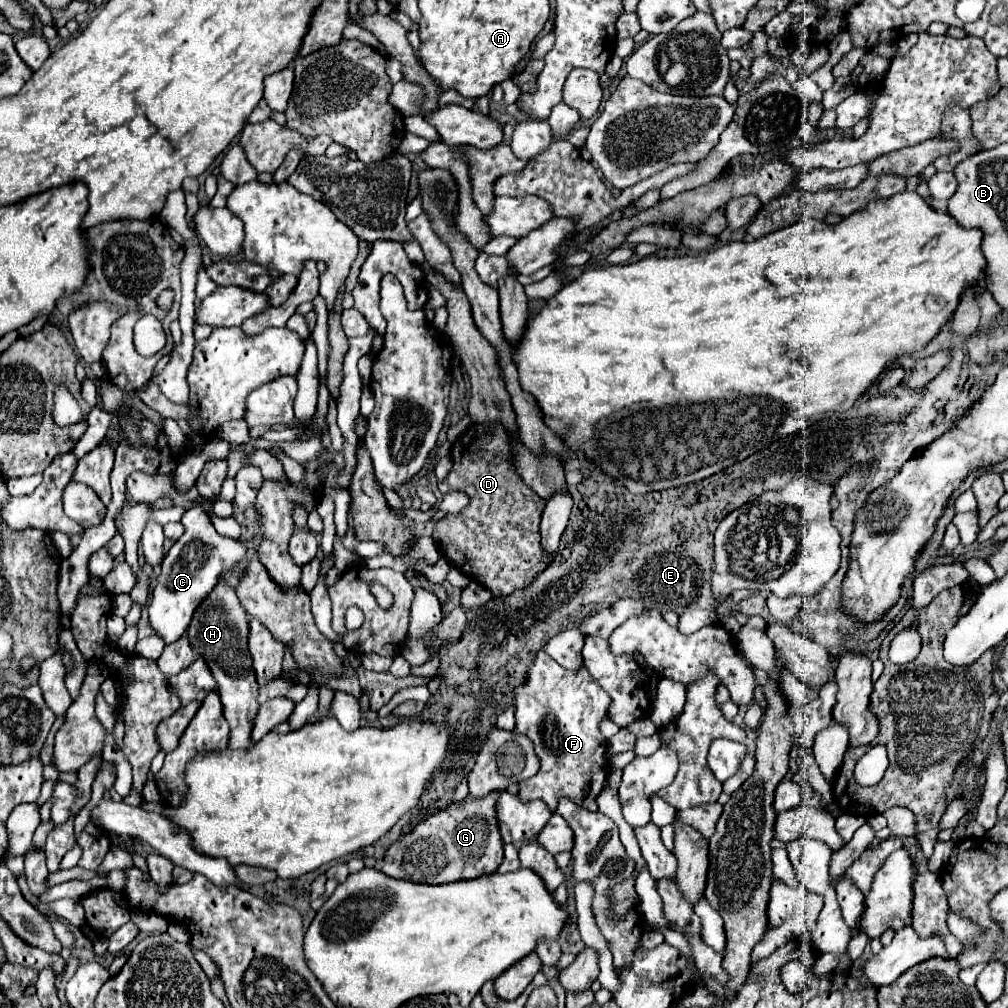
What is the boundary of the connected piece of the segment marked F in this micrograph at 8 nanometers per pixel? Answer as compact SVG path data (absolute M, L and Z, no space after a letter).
M542 651L534 657L534 665L526 673L526 681L514 691L514 697L516 731L534 741L536 755L540 757L540 771L520 783L518 797L522 801L542 799L556 811L558 797L564 795L590 811L598 811L596 797L610 771L606 737L598 729L610 705L606 691L590 677L584 665L578 671L570 671Z

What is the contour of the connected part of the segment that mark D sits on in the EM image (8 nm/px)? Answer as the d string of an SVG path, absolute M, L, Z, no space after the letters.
M472 425L454 445L452 445L452 471L450 475L438 483L442 493L450 489L462 489L470 497L470 505L460 515L446 515L434 521L434 541L440 553L448 559L450 567L462 571L468 579L478 581L493 596L507 596L516 589L530 585L544 569L546 569L546 551L542 549L540 535L540 515L544 509L544 499L538 497L532 489L528 489L522 479L516 475L514 465L510 461L508 449L508 433L506 429L498 429L498 425L490 425L484 429L482 425Z

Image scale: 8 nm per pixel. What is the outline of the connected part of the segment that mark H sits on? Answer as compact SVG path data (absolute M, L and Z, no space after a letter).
M218 583L216 589L208 595L208 599L196 609L192 623L188 627L188 637L192 643L192 649L202 655L212 669L212 675L216 679L216 689L220 693L222 705L224 705L224 717L230 723L230 749L250 749L254 741L250 741L254 715L258 713L258 683L256 673L252 667L252 657L246 647L248 643L248 617L234 593L232 587L226 583Z

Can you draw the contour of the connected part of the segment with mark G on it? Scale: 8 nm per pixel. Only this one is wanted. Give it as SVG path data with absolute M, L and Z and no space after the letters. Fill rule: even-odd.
M492 791L486 797L468 795L466 799L462 799L458 803L450 803L446 809L440 809L438 813L430 815L428 819L418 823L410 833L402 835L402 841L398 841L398 845L392 845L388 849L382 871L394 879L406 879L406 881L414 881L414 883L428 881L432 885L460 881L460 879L474 879L474 877L480 877L486 873L494 873L504 857L504 841L502 841L502 833L498 833L498 815L496 815L496 801L500 795L502 795L502 791ZM418 845L420 845L420 855L422 855L422 845L430 847L430 865L428 865L428 859L420 859L418 853L414 855L414 861L412 861L414 847L418 847Z

